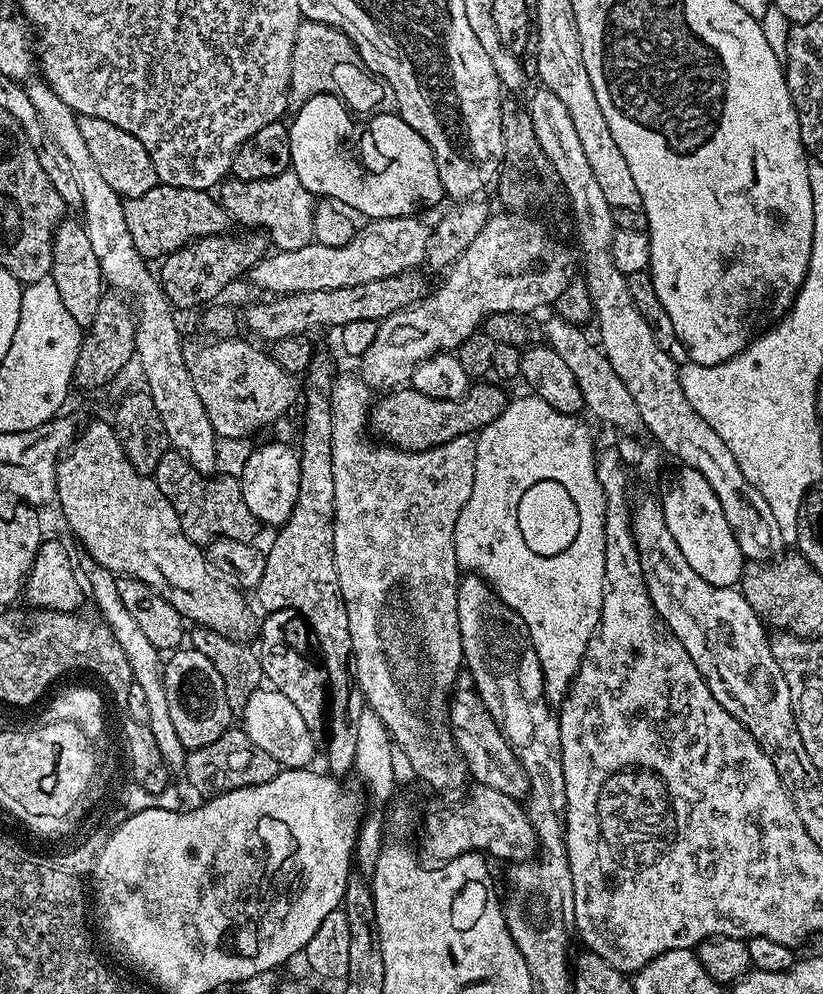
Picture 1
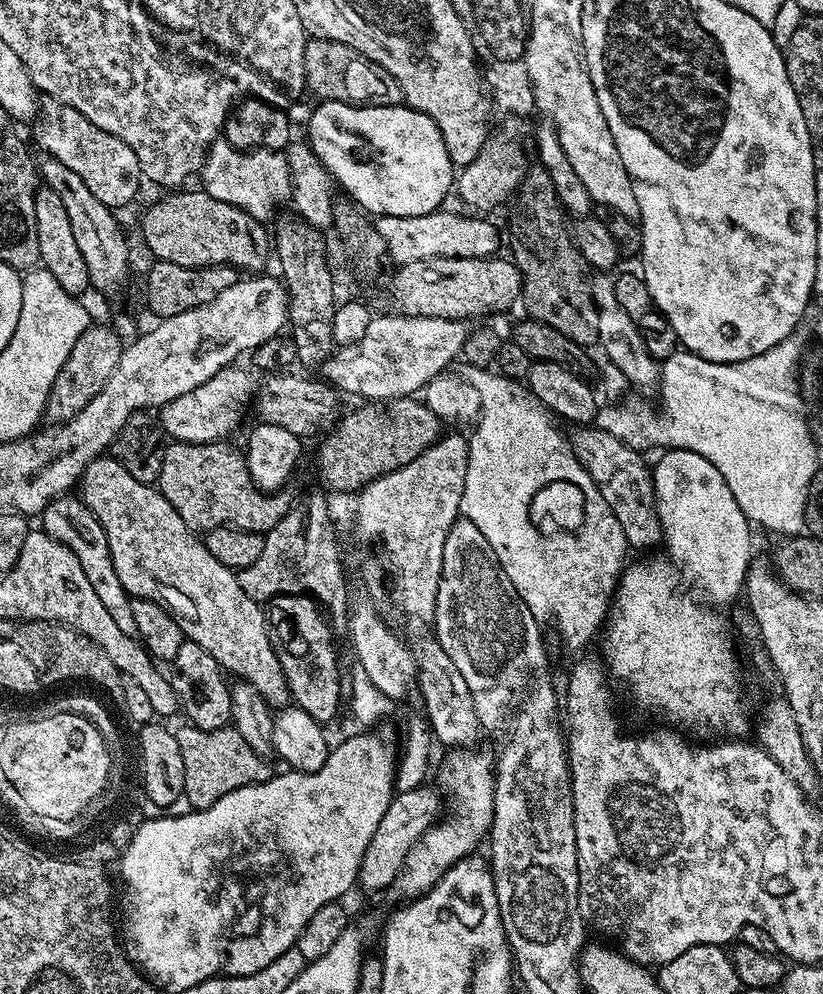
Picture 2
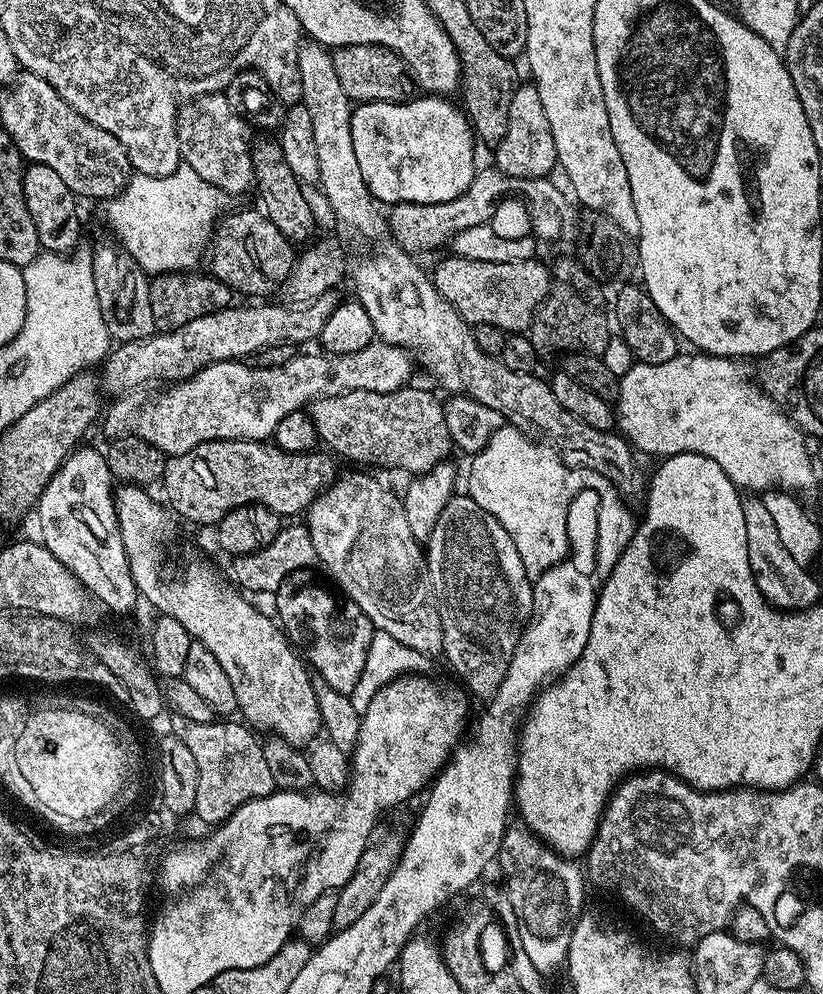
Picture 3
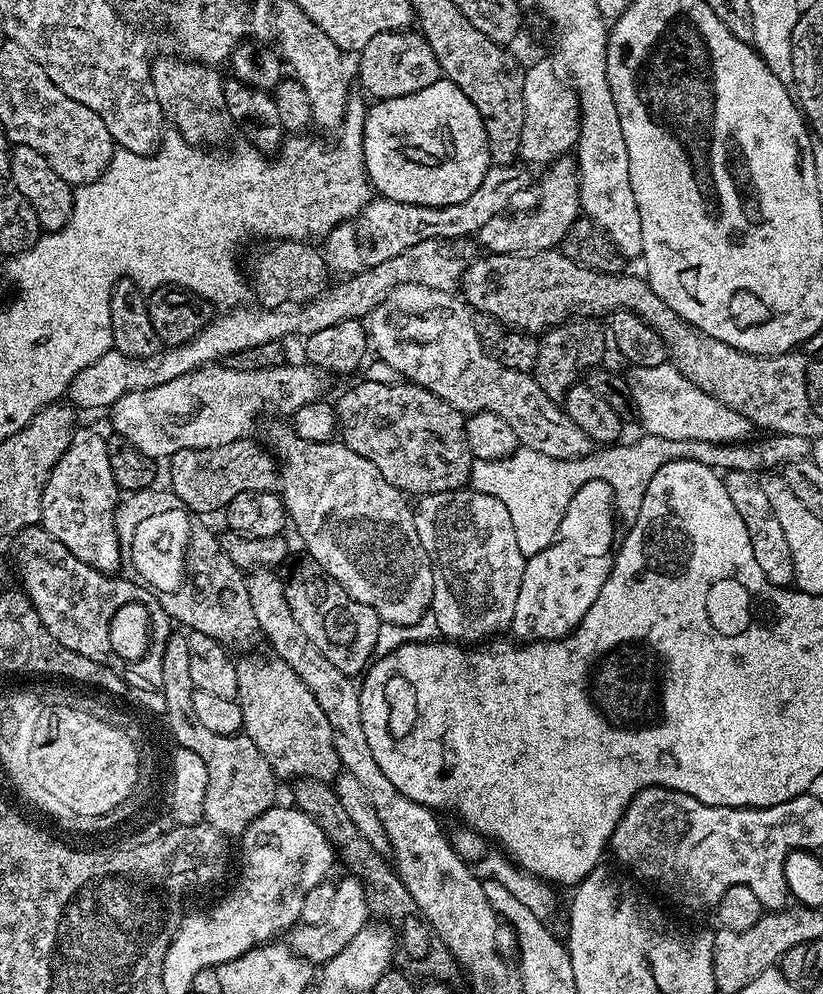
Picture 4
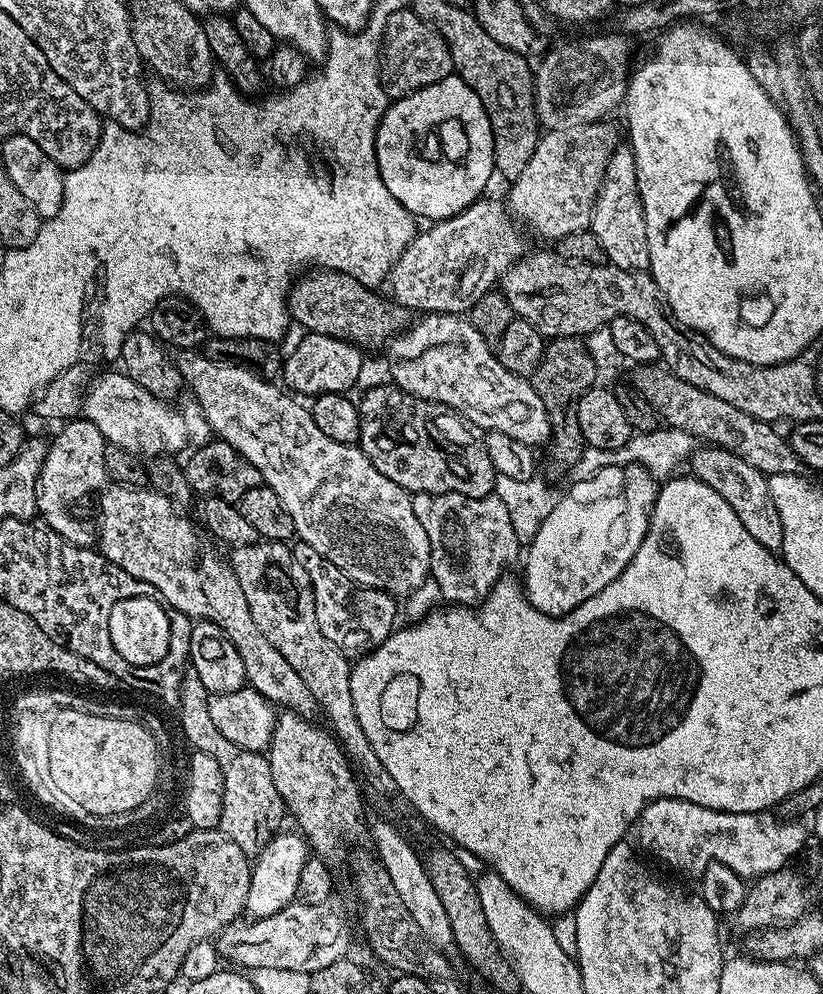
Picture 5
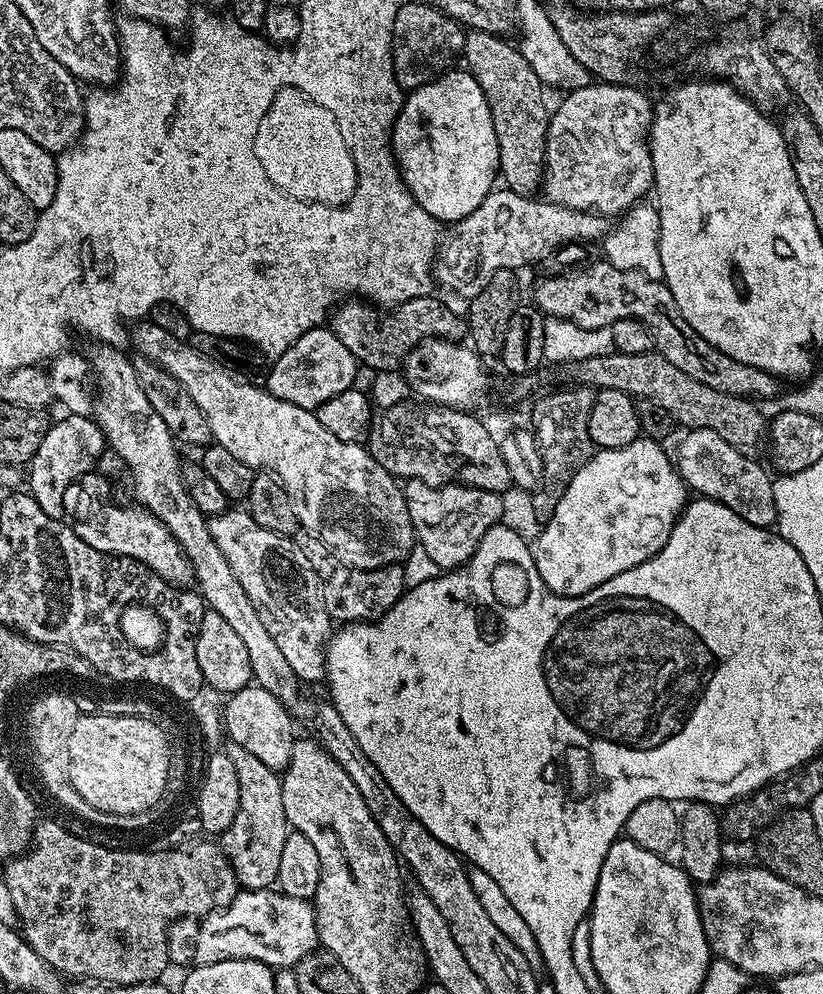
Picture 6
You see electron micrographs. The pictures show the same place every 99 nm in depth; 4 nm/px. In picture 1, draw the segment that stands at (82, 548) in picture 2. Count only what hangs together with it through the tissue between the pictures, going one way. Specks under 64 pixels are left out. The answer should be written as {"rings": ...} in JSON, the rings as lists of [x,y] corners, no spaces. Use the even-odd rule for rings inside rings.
{"rings":[[[86,554],[81,555],[81,560],[78,560],[78,568],[90,589],[90,600],[96,603],[96,608],[100,611],[99,619],[112,631],[114,638],[118,638],[118,646],[122,646],[122,654],[126,654],[126,662],[130,662],[133,681],[142,686],[150,713],[147,724],[150,726],[150,734],[154,734],[154,742],[158,742],[158,754],[162,754],[162,762],[169,770],[183,769],[186,750],[182,746],[182,741],[178,739],[178,734],[174,734],[174,722],[170,719],[161,652],[156,649],[154,642],[146,639],[146,634],[142,634],[142,629],[138,626],[138,622],[134,622],[134,618],[130,618],[126,606],[122,606],[122,598],[118,595],[116,585],[117,577],[114,573],[94,562]]]}

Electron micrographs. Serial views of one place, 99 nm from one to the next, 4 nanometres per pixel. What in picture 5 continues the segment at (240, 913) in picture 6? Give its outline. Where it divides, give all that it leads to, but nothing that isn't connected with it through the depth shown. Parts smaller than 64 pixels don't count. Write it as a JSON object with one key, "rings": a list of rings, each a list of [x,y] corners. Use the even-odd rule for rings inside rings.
{"rings":[[[329,898],[329,900],[327,900],[326,902],[322,902],[321,904],[301,904],[299,902],[293,902],[287,904],[284,908],[270,914],[269,916],[252,918],[249,919],[247,922],[249,924],[242,924],[243,922],[233,922],[227,924],[215,937],[214,943],[216,950],[225,961],[226,959],[228,959],[229,962],[232,963],[229,965],[239,966],[241,969],[244,970],[253,970],[255,968],[262,967],[274,967],[277,970],[292,970],[311,974],[317,972],[318,970],[322,970],[325,966],[330,966],[330,962],[338,962],[339,960],[345,959],[347,952],[344,951],[346,951],[348,948],[348,920],[346,917],[344,917],[343,906],[340,905],[338,901],[336,901],[336,898]]]}

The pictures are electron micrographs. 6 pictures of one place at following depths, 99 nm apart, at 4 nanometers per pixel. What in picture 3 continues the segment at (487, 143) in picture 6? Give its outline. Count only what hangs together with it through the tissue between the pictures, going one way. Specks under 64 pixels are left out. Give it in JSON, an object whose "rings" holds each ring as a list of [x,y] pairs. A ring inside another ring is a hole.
{"rings":[[[420,94],[403,102],[373,100],[353,107],[350,134],[354,140],[354,158],[358,158],[358,167],[362,169],[370,194],[381,205],[450,202],[450,198],[458,198],[458,194],[468,189],[478,171],[478,140],[467,115],[452,102],[443,96]]]}

